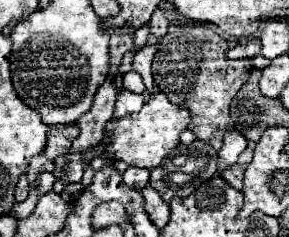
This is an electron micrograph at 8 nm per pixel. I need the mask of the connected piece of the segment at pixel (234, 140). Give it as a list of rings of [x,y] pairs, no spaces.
[[[229,129],[223,137],[223,147],[219,149],[219,171],[231,167],[237,161],[237,157],[245,151],[247,143],[249,141],[239,131]]]

